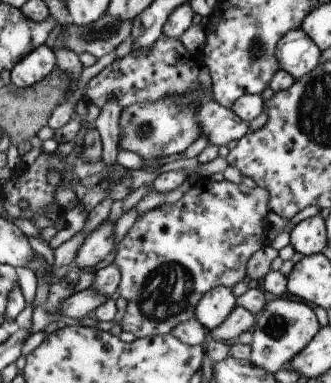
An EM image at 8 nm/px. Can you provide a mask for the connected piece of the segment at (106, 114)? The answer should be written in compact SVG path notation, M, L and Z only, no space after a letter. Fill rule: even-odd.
M110 98L100 109L98 116L94 119L93 125L99 133L102 152L100 161L105 166L115 164L116 150L118 149L118 117L120 114L120 105L116 98Z

